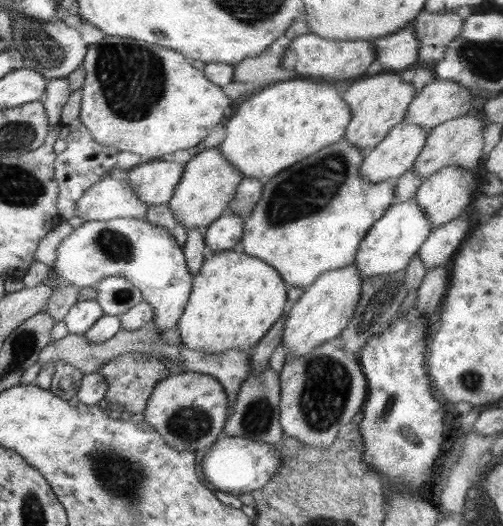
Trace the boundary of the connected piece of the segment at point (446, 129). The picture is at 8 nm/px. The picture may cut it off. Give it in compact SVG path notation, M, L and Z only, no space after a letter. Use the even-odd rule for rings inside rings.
M464 115L434 127L428 134L426 144L416 157L411 170L421 178L428 178L445 166L459 166L473 169L480 162L483 147L483 128L487 122L480 117Z

